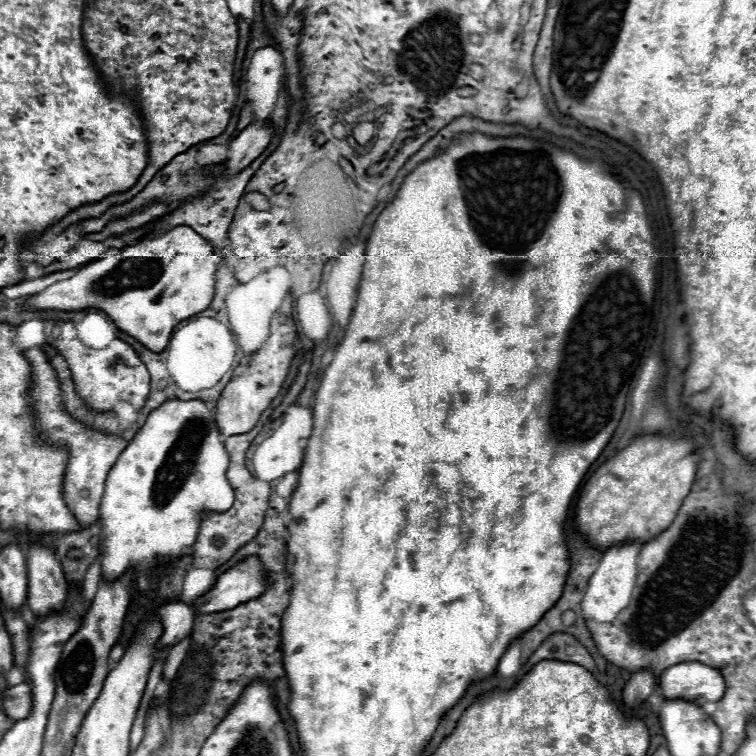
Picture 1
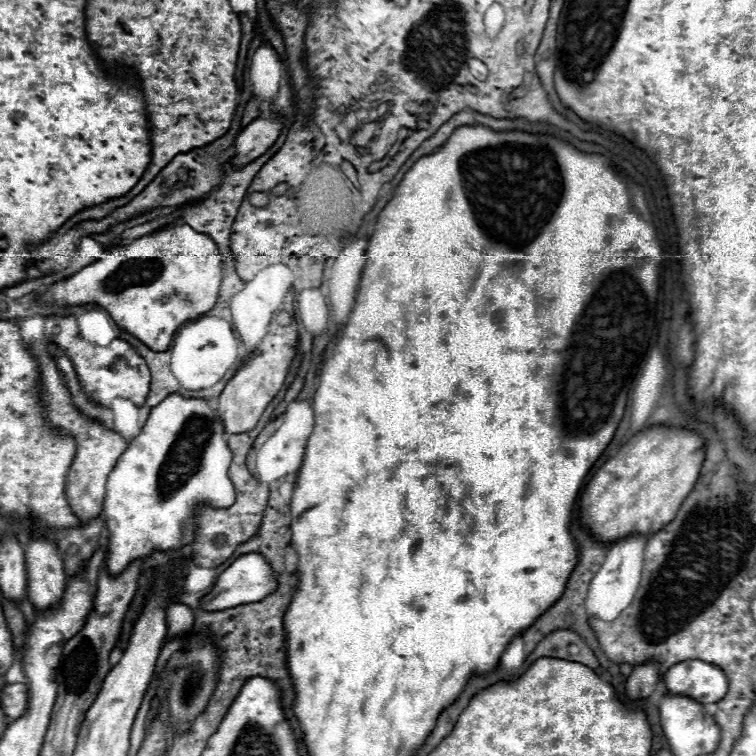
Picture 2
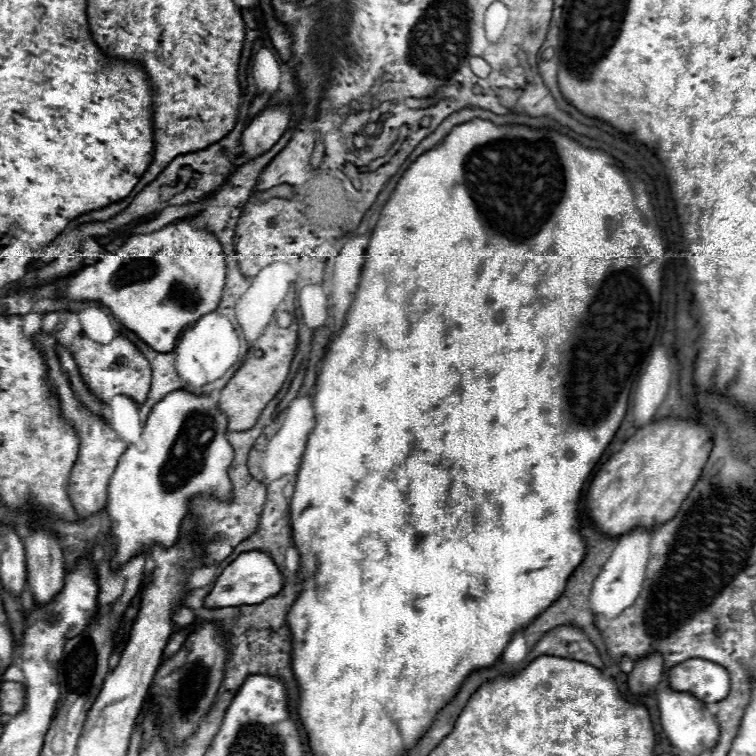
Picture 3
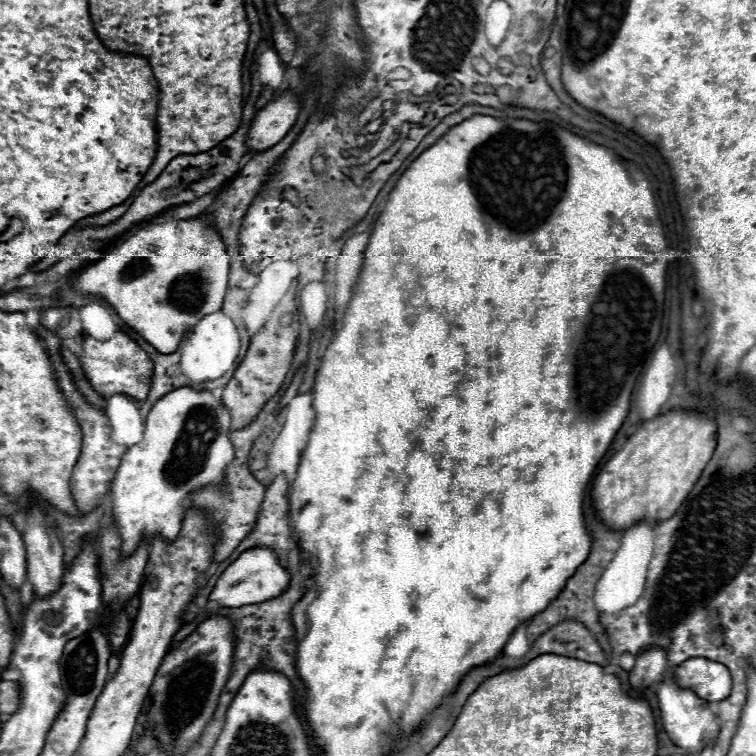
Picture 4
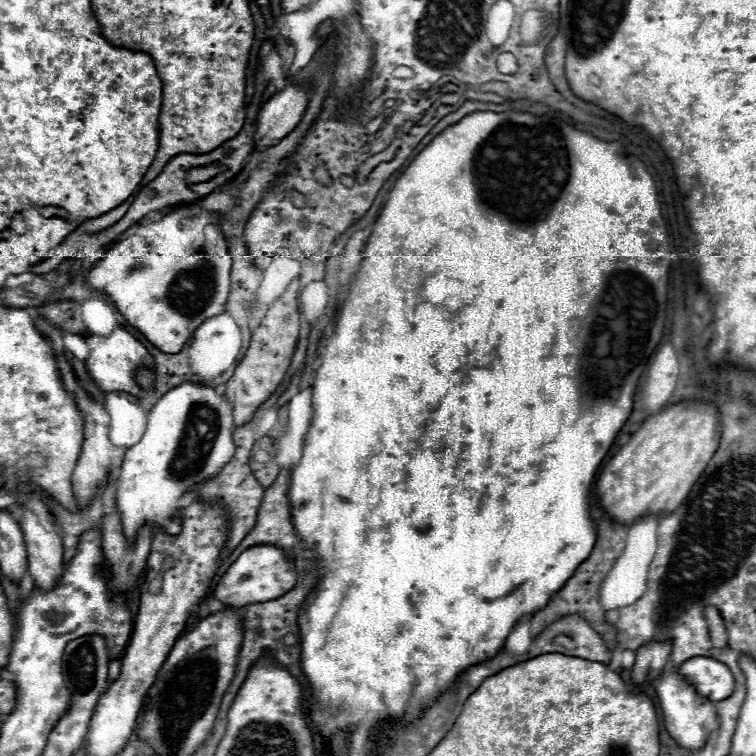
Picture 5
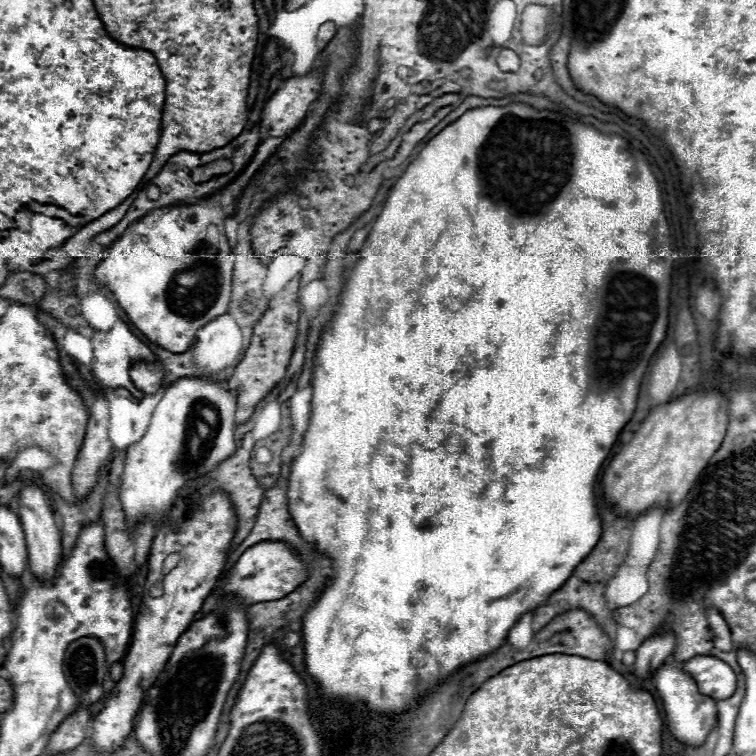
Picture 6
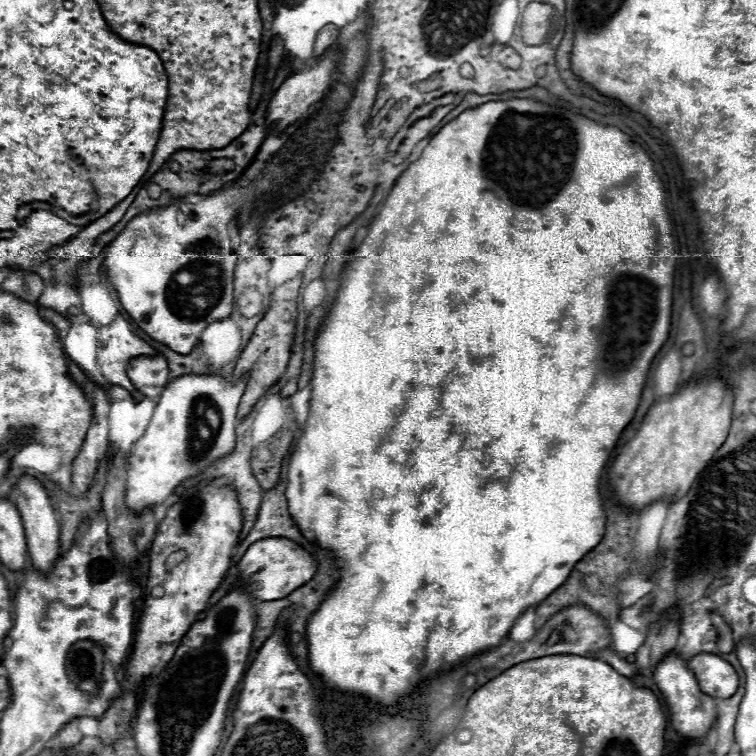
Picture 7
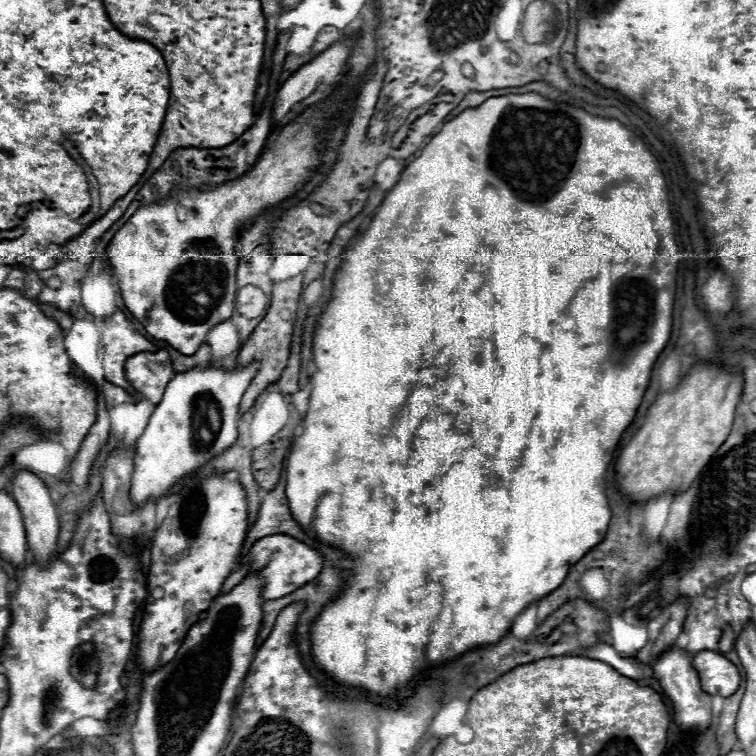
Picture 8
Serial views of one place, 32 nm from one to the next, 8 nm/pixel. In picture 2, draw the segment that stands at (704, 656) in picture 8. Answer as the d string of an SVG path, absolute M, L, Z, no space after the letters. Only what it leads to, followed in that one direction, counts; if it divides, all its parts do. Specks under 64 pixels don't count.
M686 660L674 664L664 672L662 680L668 694L682 694L702 704L722 700L728 690L726 674L718 666L702 660Z

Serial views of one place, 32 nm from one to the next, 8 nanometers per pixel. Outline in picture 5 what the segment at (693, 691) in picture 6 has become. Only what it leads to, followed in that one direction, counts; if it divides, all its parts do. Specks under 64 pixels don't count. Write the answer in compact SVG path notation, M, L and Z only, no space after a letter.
M668 668L666 672L662 672L662 676L654 682L654 688L658 692L660 698L660 708L662 708L662 716L664 716L664 726L668 730L668 734L682 746L688 750L700 750L712 732L718 730L718 718L714 712L714 706L708 698L702 698L696 694L694 686L686 684L684 678L676 672L676 668Z

